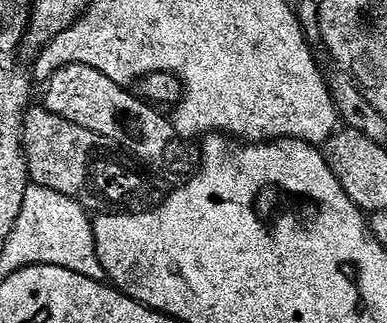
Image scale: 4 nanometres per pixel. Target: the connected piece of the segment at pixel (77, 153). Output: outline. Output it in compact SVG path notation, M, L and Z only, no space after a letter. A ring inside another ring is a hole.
M44 107L28 110L23 125L23 143L30 182L34 186L53 189L54 192L78 199L84 198L89 187L93 153L107 145L106 140L97 133L79 127Z

